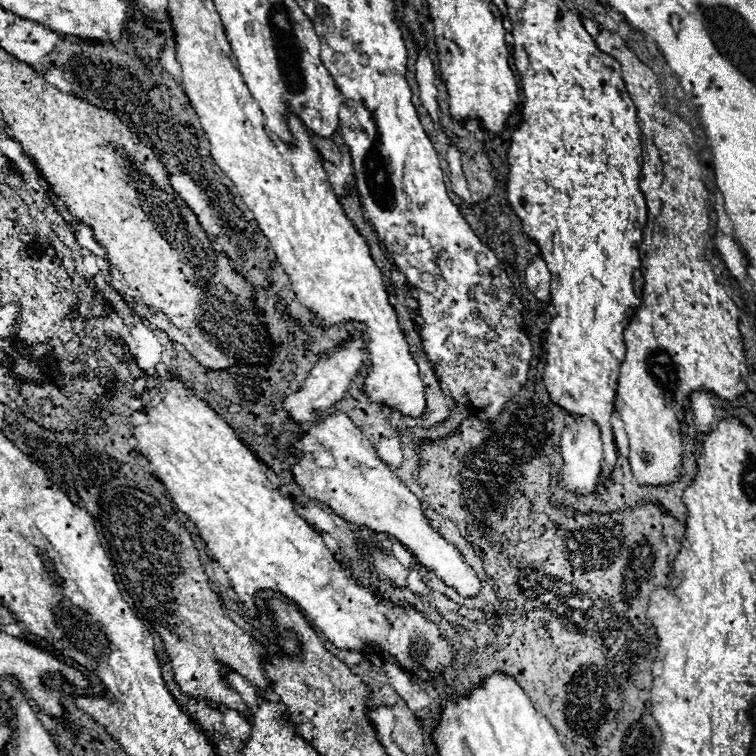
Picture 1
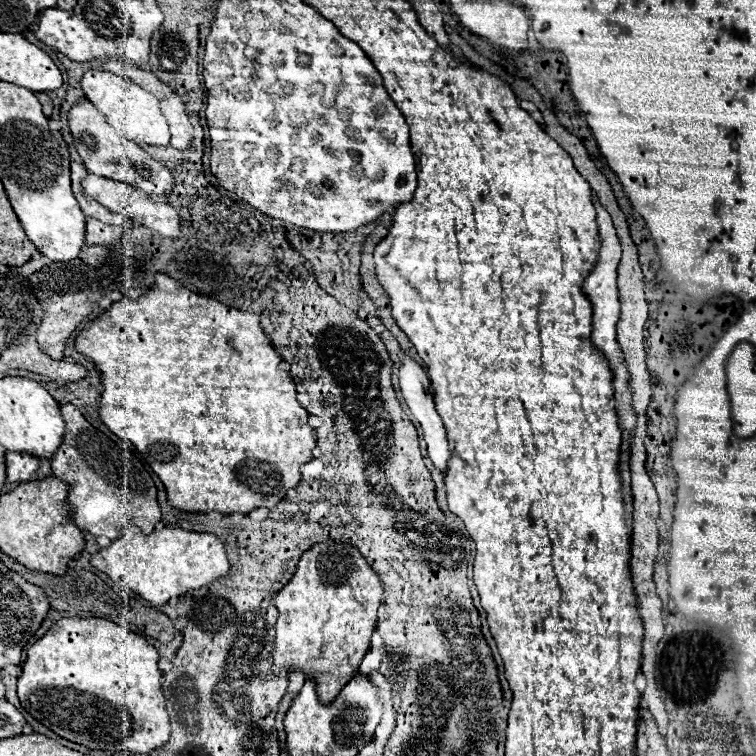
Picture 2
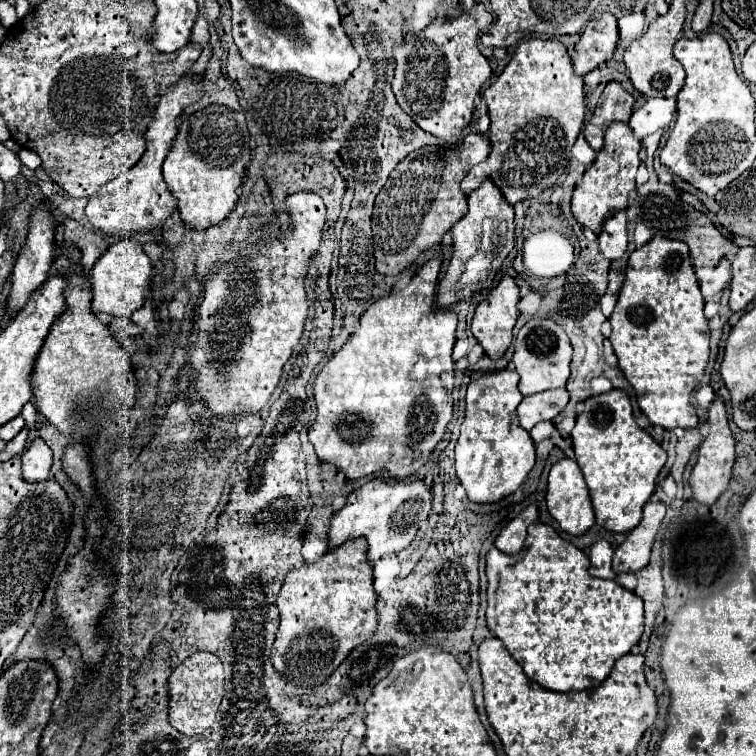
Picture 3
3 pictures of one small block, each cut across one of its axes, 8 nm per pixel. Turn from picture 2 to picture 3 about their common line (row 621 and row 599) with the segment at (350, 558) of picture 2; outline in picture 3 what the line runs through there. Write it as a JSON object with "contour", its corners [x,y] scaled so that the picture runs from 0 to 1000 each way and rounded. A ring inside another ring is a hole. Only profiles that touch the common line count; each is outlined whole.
{"contour":[[[468,712],[447,725],[434,728],[423,741],[389,751],[378,759],[373,780],[368,786],[365,802],[370,807],[370,828],[365,836],[365,849],[360,854],[357,873],[362,884],[384,902],[418,907],[431,902],[431,897],[444,886],[444,881],[468,860],[474,852],[487,847],[500,831],[497,820],[497,783],[495,783],[495,757],[487,743],[487,717],[484,712]]]}

